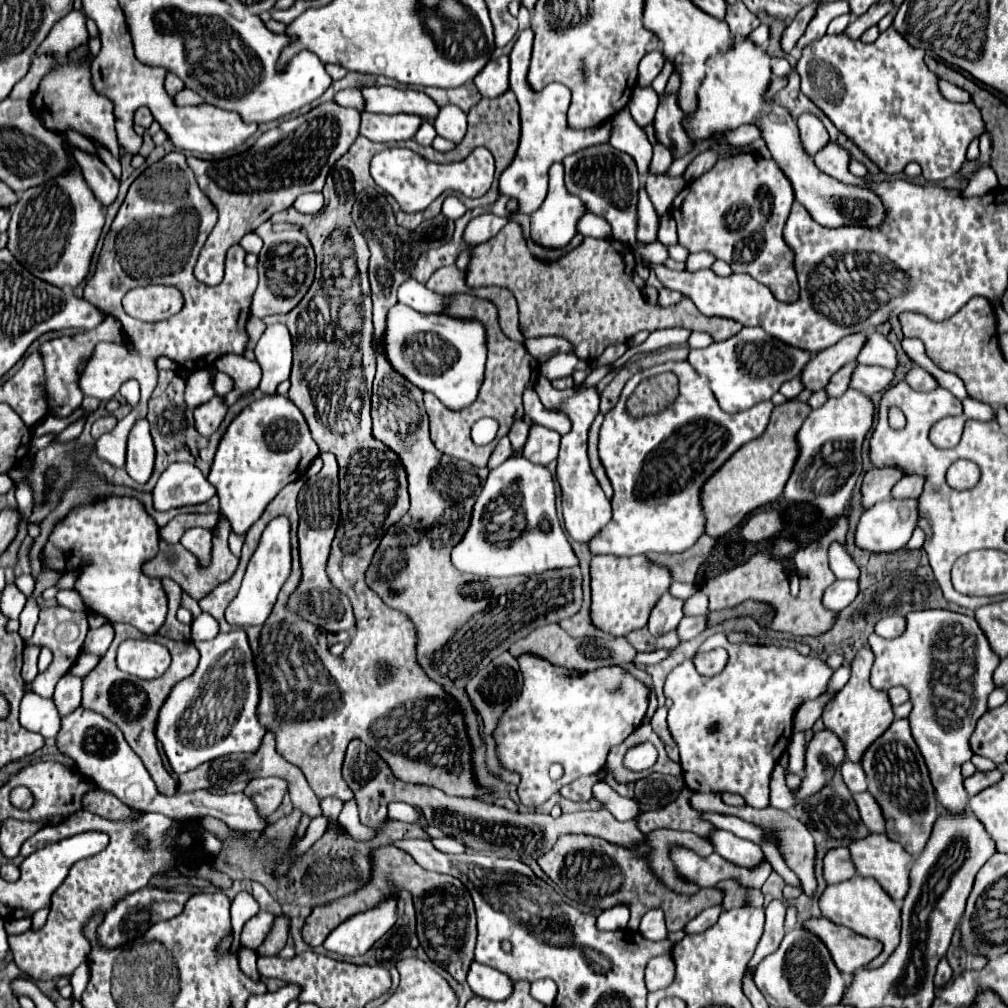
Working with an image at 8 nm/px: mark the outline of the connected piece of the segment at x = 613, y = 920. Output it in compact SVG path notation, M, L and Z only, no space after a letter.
M619 904L609 910L603 910L597 916L597 928L599 930L619 930L627 926L627 920L629 920L629 908Z

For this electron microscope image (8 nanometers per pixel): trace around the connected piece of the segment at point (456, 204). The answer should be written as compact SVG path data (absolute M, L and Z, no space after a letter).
M453 196L445 198L445 202L443 202L443 206L441 206L441 214L447 216L447 218L451 218L451 220L457 220L457 218L463 216L465 212L467 212L467 208L465 208L457 198L453 198Z

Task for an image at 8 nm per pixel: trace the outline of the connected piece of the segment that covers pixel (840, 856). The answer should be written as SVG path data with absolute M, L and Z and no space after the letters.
M829 848L823 856L823 878L827 884L837 884L855 876L847 848Z

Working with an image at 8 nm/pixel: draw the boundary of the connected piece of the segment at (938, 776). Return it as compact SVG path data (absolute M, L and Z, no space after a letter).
M919 610L909 612L905 620L907 620L905 632L893 640L883 640L877 634L869 636L869 646L875 654L875 662L871 668L871 686L877 690L889 690L893 686L903 686L909 690L911 694L909 702L913 704L913 710L909 714L911 734L927 762L937 800L945 810L961 812L967 804L961 764L971 760L973 756L969 748L969 736L975 730L977 720L987 710L989 694L995 690L991 676L999 664L999 656L993 654L983 630L971 616L957 614L951 610Z

